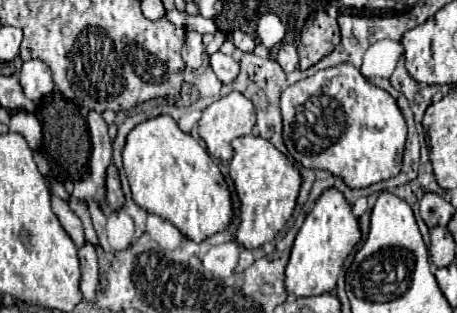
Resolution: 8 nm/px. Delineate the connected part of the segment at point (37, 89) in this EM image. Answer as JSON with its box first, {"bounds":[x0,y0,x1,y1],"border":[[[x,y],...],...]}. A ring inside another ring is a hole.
{"bounds":[18,60,54,102],"border":[[[42,60],[24,62],[18,72],[18,82],[20,82],[26,98],[30,98],[32,102],[38,102],[42,96],[52,92],[52,88],[54,88],[50,68]]]}

